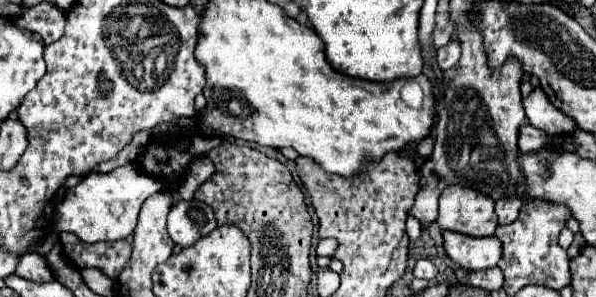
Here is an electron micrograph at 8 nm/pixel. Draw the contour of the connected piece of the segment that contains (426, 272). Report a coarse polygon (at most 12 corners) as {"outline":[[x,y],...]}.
{"outline":[[420,258],[414,264],[414,276],[430,280],[438,274],[438,268]]}

